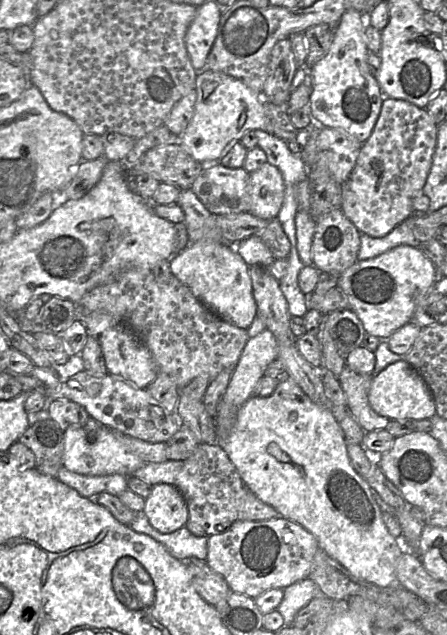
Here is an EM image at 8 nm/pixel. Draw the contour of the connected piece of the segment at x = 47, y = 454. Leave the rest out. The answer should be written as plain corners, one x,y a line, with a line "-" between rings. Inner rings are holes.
48,419
29,425
18,441
34,453
39,472
56,477
63,465
63,436
58,424

